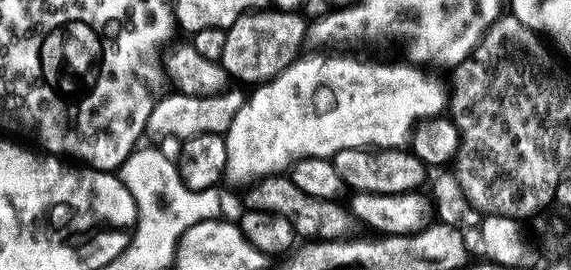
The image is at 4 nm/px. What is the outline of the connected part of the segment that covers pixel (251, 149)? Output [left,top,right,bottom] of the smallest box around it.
[224,51,448,186]

